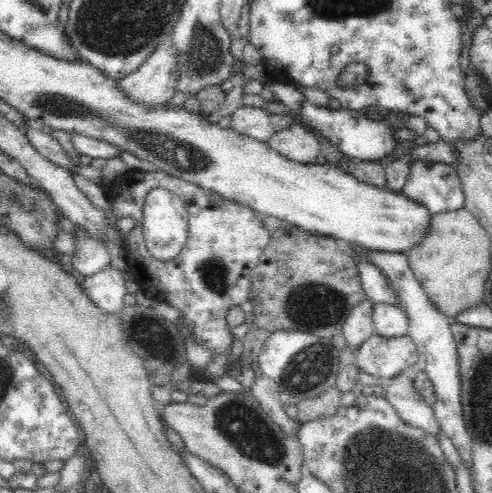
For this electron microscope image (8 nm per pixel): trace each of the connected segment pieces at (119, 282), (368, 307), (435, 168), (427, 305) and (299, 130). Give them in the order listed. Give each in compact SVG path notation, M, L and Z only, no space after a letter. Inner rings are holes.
M106 267L94 276L86 276L81 284L88 299L107 316L122 316L125 296L128 291L125 286L127 276L121 269Z
M364 300L350 310L347 321L342 325L341 334L346 339L348 346L353 354L357 354L360 346L364 344L370 336L375 334L372 321L373 301Z
M424 161L410 163L408 182L401 192L426 207L430 214L458 210L464 206L460 179L451 164Z
M372 251L369 260L384 273L390 286L398 295L400 308L407 317L409 325L407 334L418 350L418 366L430 379L434 389L433 412L441 432L449 438L460 456L462 465L471 476L473 463L472 439L466 429L464 414L460 402L460 375L458 375L457 345L451 328L451 319L442 314L439 309L428 299L420 282L416 280L412 269L408 267L405 253L391 253Z
M289 123L287 127L275 132L269 138L268 145L284 158L302 164L316 163L316 158L321 154L320 141L315 133L298 123Z

